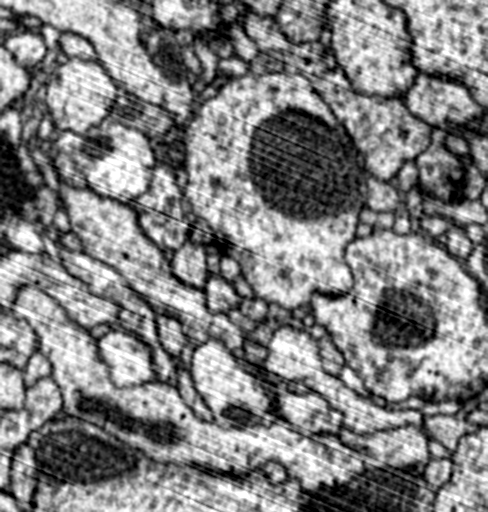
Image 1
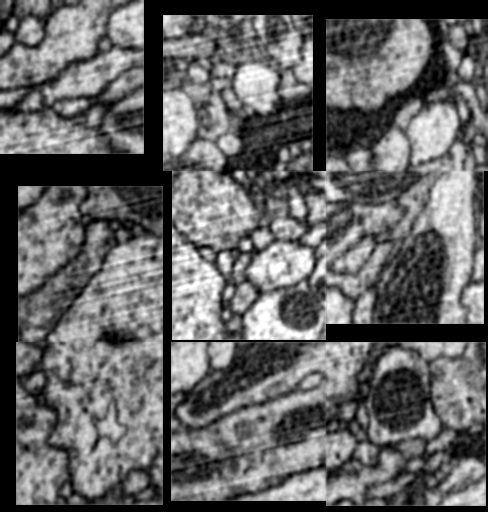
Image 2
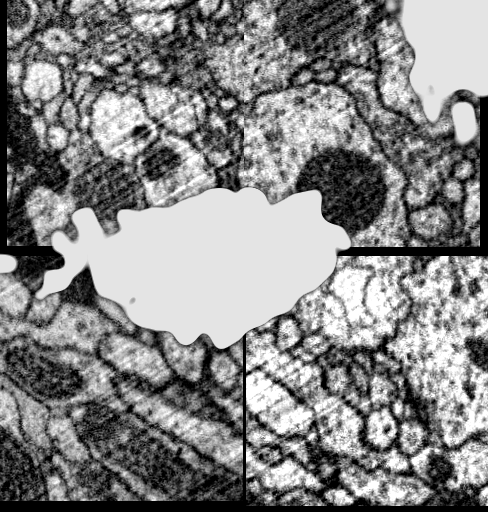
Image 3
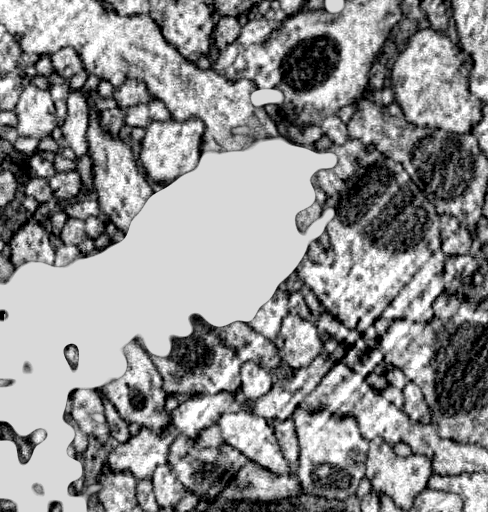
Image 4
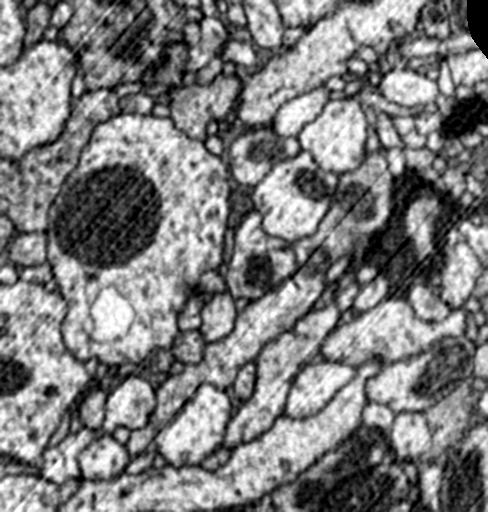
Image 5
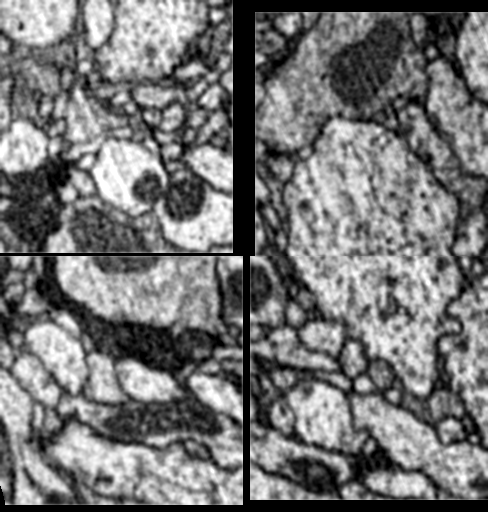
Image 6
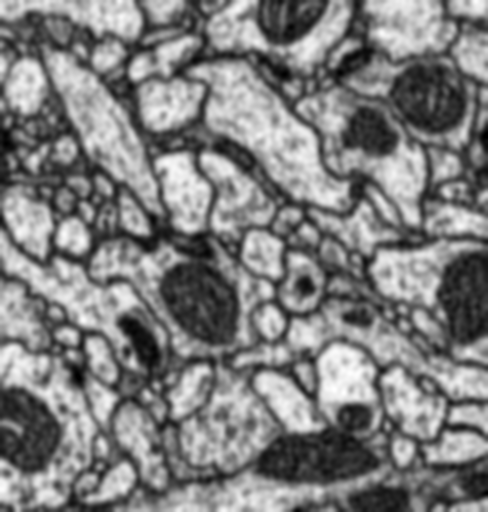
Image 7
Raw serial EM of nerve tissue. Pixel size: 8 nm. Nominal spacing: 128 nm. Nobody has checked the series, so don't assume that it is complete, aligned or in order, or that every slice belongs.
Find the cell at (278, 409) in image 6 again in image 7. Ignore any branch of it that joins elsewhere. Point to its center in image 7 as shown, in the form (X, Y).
(271, 320)

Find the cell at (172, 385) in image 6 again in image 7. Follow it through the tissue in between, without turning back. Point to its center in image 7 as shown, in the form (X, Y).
(297, 411)

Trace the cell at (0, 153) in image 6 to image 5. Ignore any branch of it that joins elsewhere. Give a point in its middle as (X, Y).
(407, 88)

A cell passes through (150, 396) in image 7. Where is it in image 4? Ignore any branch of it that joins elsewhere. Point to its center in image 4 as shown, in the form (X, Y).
(119, 429)

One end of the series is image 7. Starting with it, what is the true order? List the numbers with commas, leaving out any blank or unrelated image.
7, 4, 1, 5, 3, 2, 6

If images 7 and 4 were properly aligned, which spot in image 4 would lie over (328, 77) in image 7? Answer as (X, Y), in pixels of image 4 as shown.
(340, 135)

